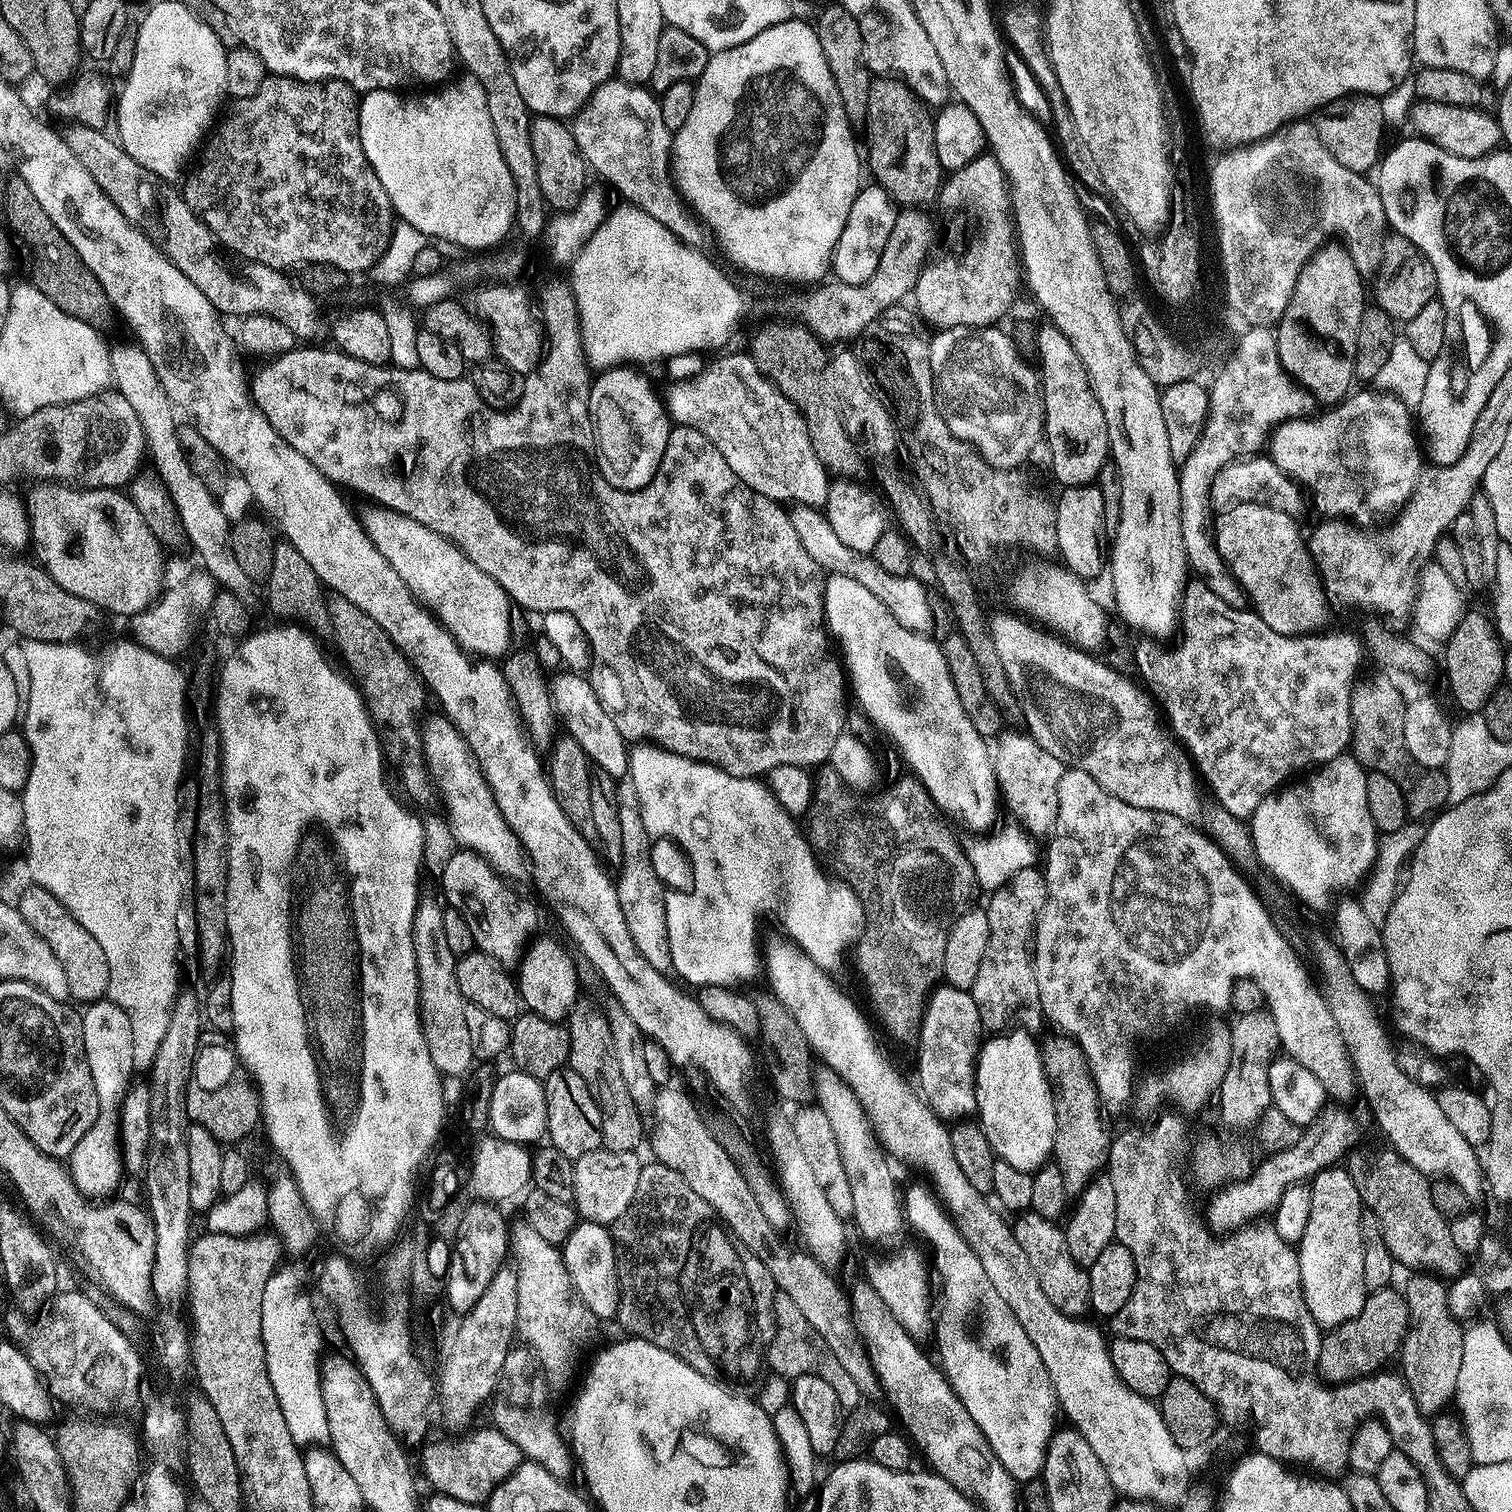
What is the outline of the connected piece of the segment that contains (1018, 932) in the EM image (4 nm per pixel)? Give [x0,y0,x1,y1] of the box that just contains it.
[971,867,1048,1034]

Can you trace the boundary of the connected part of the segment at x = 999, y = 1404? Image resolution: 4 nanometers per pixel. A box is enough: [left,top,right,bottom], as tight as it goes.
[902,1184,1058,1482]

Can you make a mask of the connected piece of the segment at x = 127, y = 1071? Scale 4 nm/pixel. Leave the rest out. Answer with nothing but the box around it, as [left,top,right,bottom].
[66,998,137,1198]

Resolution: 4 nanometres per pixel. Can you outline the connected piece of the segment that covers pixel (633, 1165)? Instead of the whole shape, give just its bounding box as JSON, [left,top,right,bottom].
[573,1148,643,1226]

